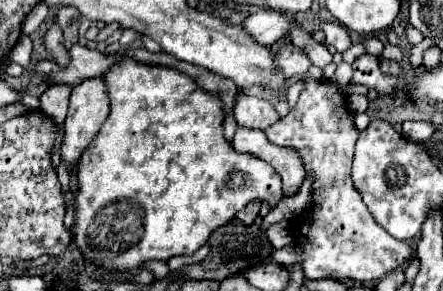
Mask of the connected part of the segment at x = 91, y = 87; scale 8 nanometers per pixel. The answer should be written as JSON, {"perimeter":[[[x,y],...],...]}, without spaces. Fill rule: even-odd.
{"perimeter":[[[103,78],[83,80],[79,86],[73,88],[69,112],[67,112],[67,118],[65,118],[65,140],[63,140],[63,146],[61,146],[61,160],[69,168],[73,168],[77,164],[81,152],[87,148],[87,144],[99,132],[107,114],[109,114],[109,96],[107,96],[107,84],[105,84]]]}

